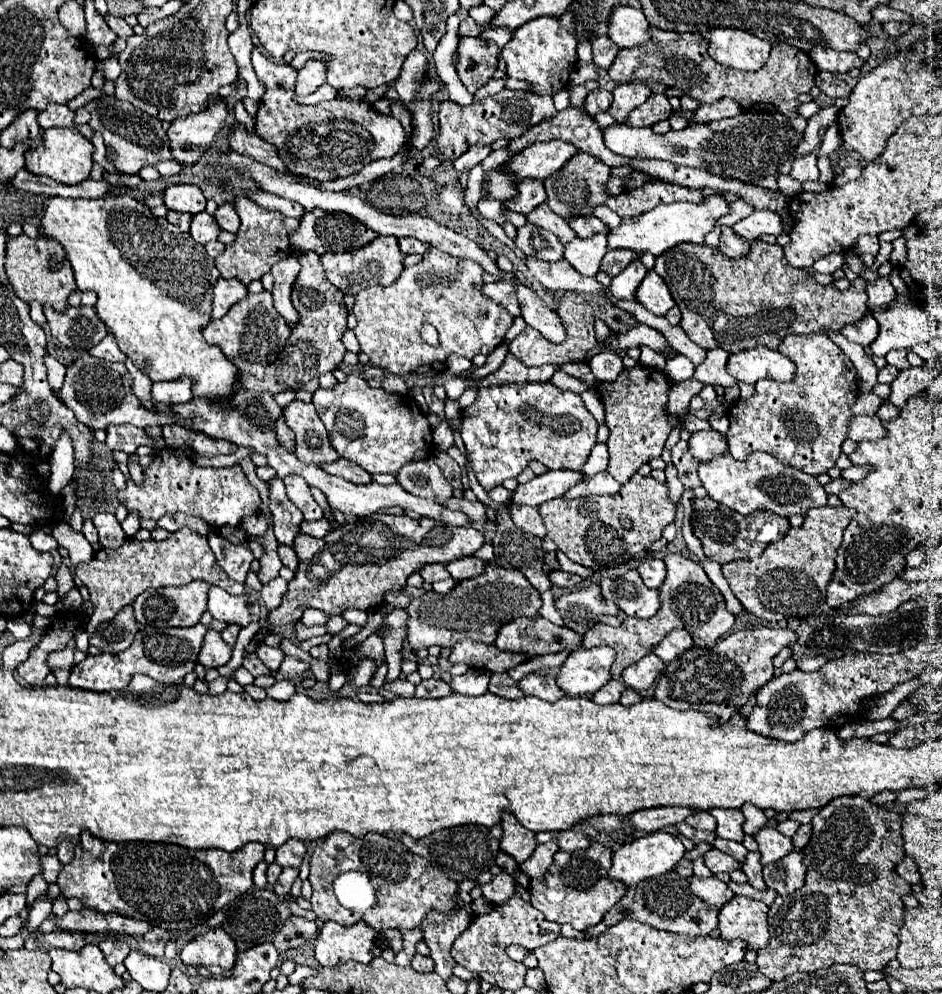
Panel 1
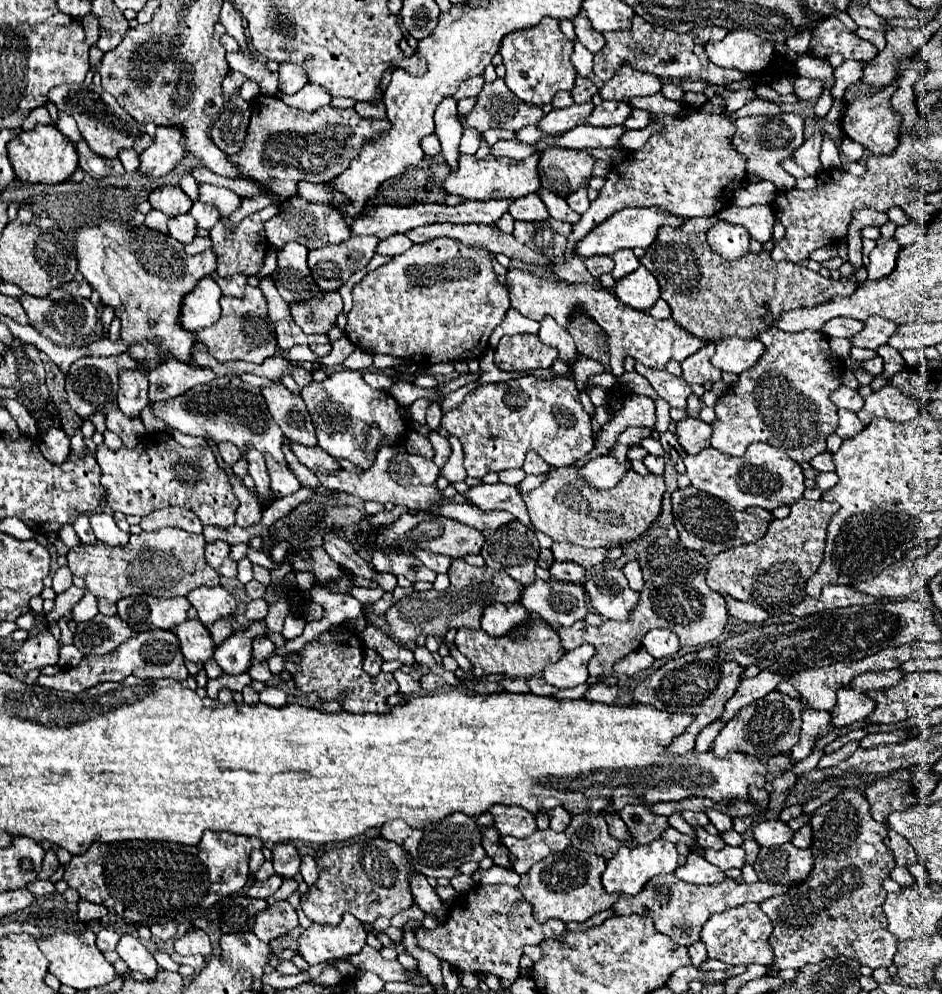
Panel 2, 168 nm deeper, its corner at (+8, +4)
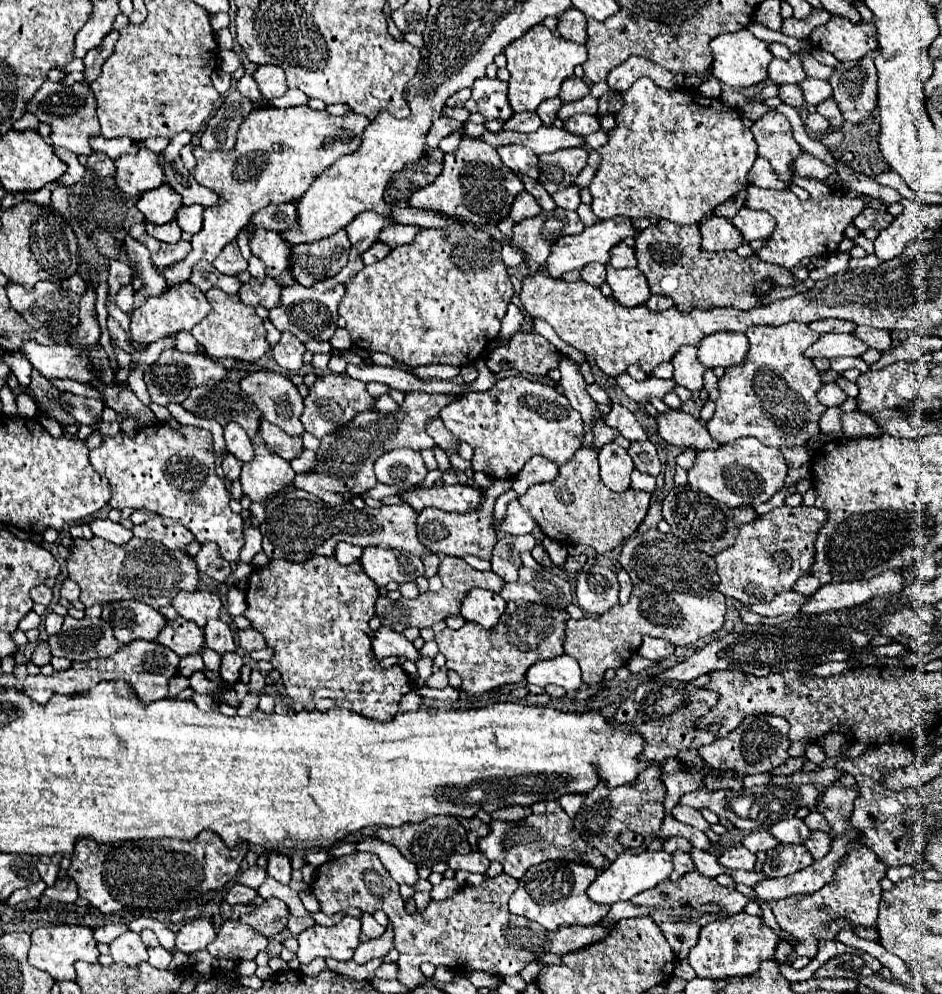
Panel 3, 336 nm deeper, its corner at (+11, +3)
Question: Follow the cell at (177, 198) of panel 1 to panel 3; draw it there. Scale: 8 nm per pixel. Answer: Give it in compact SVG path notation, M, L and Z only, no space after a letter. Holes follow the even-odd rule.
M165 183L157 189L145 191L141 199L137 201L137 209L145 215L147 221L155 225L169 223L175 217L175 213L179 211L179 207L181 207L179 195Z

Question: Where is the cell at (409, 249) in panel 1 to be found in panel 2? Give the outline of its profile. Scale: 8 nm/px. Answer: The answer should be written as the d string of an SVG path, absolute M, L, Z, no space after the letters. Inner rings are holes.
M392 234L386 240L380 240L378 244L378 254L386 254L386 256L398 256L402 252L406 252L408 248L412 248L414 242L406 236L406 234Z

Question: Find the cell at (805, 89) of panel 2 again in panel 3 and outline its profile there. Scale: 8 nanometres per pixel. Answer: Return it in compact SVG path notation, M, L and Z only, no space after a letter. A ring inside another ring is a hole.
M779 85L779 99L785 105L791 105L795 109L799 109L803 105L803 95L797 85Z

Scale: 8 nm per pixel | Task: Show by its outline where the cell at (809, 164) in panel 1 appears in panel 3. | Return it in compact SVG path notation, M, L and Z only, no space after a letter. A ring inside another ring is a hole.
M809 113L807 121L805 121L805 127L807 127L809 133L813 133L817 137L817 135L823 135L829 129L829 121L819 113Z

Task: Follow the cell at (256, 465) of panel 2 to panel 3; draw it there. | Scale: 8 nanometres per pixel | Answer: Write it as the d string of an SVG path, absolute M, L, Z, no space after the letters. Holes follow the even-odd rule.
M227 423L223 427L223 433L225 433L225 443L227 443L227 451L233 453L237 459L241 459L243 463L251 461L253 457L253 445L245 433L243 427L239 427L237 423Z

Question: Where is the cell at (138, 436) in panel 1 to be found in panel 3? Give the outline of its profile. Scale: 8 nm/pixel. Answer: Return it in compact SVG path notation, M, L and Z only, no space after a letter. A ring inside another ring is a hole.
M61 393L59 401L61 401L61 407L77 423L83 423L83 425L93 425L95 419L101 417L101 411L105 407L99 399L91 399L91 397L83 397L83 395L73 395L73 393Z

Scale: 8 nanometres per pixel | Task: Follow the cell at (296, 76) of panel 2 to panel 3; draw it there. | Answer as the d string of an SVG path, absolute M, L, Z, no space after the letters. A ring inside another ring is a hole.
M277 65L257 67L253 77L257 81L257 87L259 87L263 99L267 99L267 101L285 95L285 91L287 91L287 81L283 77L283 71Z

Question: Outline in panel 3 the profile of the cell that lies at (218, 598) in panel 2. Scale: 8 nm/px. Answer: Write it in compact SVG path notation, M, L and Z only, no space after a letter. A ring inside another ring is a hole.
M183 591L177 593L177 597L171 601L171 607L175 607L181 617L197 623L197 627L203 629L207 619L219 617L223 603L215 593L209 591Z

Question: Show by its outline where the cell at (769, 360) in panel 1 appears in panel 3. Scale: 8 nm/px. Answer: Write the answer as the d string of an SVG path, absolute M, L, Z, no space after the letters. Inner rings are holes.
M719 331L711 333L701 339L697 347L697 359L705 367L731 367L739 361L743 361L747 353L747 337L745 333L731 333L731 331Z

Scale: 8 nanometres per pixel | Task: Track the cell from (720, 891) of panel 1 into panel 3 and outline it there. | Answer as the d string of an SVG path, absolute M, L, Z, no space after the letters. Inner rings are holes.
M675 851L671 857L673 857L673 871L671 871L671 875L669 875L671 881L677 881L683 873L689 873L689 871L695 869L689 853L685 853L685 851Z

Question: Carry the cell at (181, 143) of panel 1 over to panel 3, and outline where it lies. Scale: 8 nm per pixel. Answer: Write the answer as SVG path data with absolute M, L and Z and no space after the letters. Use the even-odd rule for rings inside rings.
M141 147L137 155L121 155L115 159L115 185L125 195L141 195L163 183L163 169L157 153Z

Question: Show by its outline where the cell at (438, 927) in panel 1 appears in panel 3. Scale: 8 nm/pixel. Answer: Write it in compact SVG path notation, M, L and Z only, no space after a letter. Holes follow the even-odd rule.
M361 837L355 843L355 847L357 847L357 851L375 853L397 883L407 883L407 885L417 883L417 879L419 879L417 867L411 861L407 861L393 845L387 845L375 837Z

